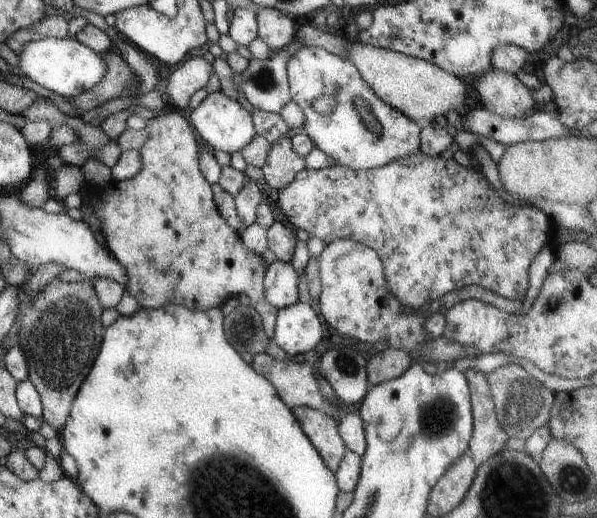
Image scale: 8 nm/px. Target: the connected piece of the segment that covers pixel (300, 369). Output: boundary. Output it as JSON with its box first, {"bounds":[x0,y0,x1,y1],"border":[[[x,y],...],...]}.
{"bounds":[251,353,338,418],"border":[[[256,353],[253,356],[251,368],[261,375],[276,390],[277,396],[284,402],[288,409],[293,407],[307,407],[322,412],[325,416],[336,418],[338,407],[328,401],[318,389],[316,380],[312,375],[312,368],[315,366],[309,361],[301,364],[294,363],[291,359],[276,361],[265,353]]]}

